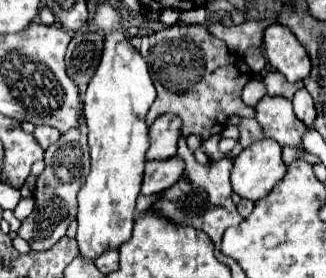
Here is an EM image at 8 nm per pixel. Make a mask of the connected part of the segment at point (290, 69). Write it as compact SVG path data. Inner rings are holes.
M272 24L264 30L264 52L272 68L282 72L290 82L304 80L310 74L310 58L290 28Z

